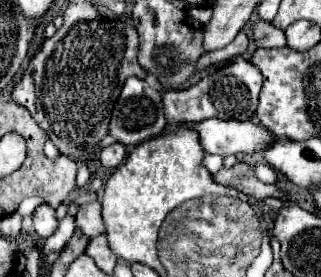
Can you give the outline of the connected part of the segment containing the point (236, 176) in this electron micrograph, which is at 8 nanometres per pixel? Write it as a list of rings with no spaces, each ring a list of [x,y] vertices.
[[[238,160],[232,168],[222,166],[216,174],[212,174],[212,180],[222,184],[222,186],[234,188],[234,190],[238,190],[238,192],[242,192],[242,194],[246,194],[254,200],[286,198],[288,196],[284,190],[260,182],[254,174],[254,166],[248,164],[248,162],[242,162],[242,160]]]

